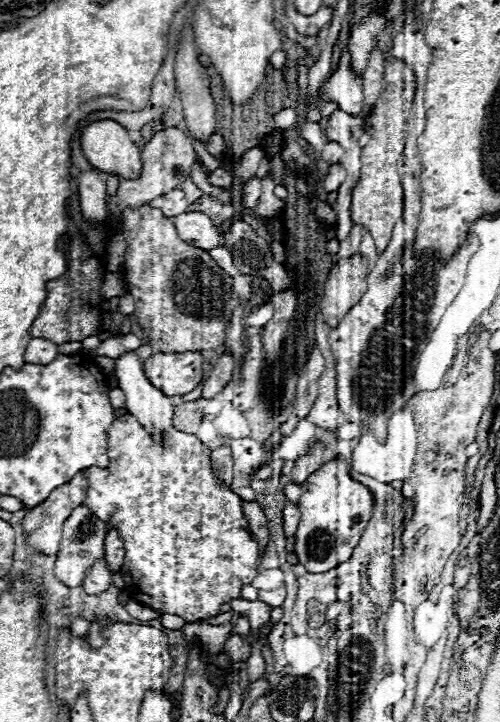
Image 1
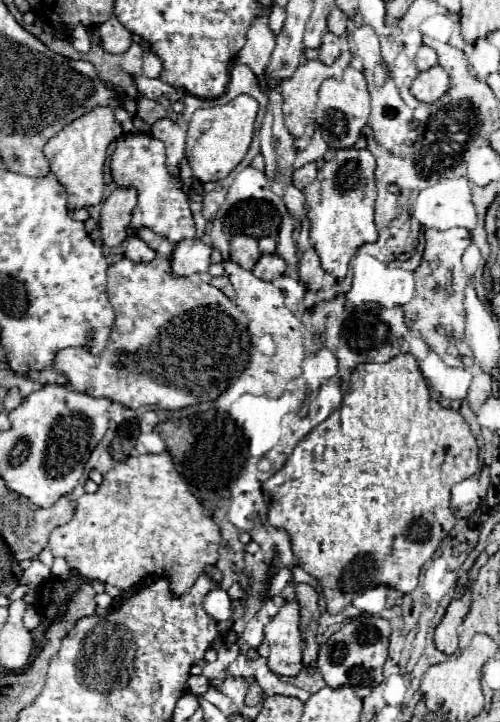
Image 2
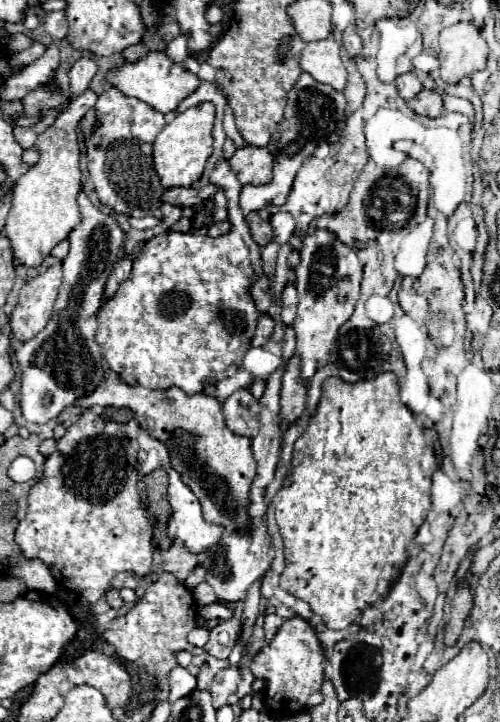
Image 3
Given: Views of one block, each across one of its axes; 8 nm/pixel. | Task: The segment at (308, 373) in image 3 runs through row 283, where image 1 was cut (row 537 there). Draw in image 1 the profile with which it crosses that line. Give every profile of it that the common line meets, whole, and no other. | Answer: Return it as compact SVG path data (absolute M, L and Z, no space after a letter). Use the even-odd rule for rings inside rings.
M334 458L316 470L302 484L302 496L298 502L300 524L296 530L296 556L308 572L326 572L346 562L356 548L374 508L370 490L350 478L344 458Z

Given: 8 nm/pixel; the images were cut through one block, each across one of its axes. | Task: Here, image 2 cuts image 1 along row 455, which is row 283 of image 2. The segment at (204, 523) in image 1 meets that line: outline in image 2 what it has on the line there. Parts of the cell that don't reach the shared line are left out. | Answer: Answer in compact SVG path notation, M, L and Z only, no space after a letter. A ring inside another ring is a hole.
M156 256L148 264L134 264L128 258L122 258L120 262L112 264L108 268L108 300L110 300L110 304L114 308L116 320L114 320L114 326L112 326L112 332L110 332L110 338L108 338L108 344L106 344L104 352L98 354L98 356L92 356L92 354L88 354L88 350L68 348L68 350L60 350L60 354L56 356L56 362L54 362L54 366L60 372L64 372L64 376L70 382L70 386L74 390L78 390L78 392L84 392L84 394L94 396L94 398L108 398L108 400L120 402L120 404L124 404L126 408L132 408L132 410L138 410L142 406L156 406L156 408L164 408L164 410L180 410L180 408L186 408L186 406L194 406L198 402L206 402L206 400L218 398L220 392L224 392L228 388L230 380L236 378L244 370L244 366L248 364L250 338L248 338L248 332L246 332L246 324L248 324L246 316L218 288L210 286L208 280L202 274L172 276L170 274L170 262L168 262L166 256Z

